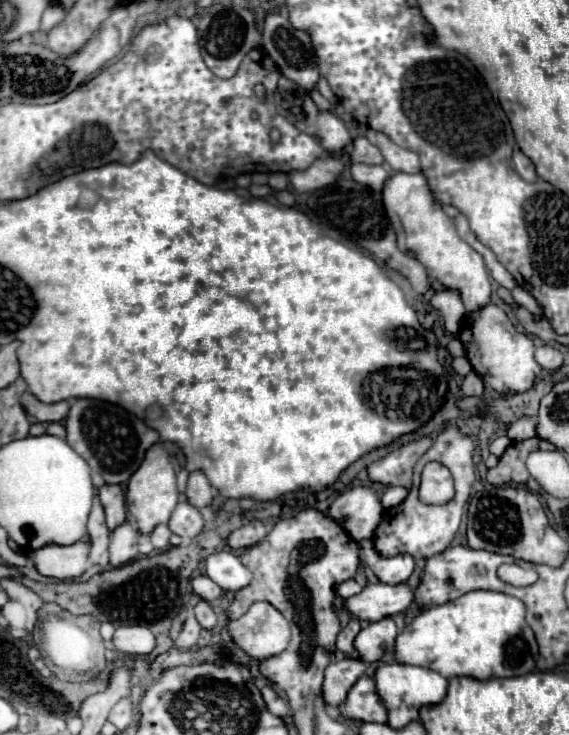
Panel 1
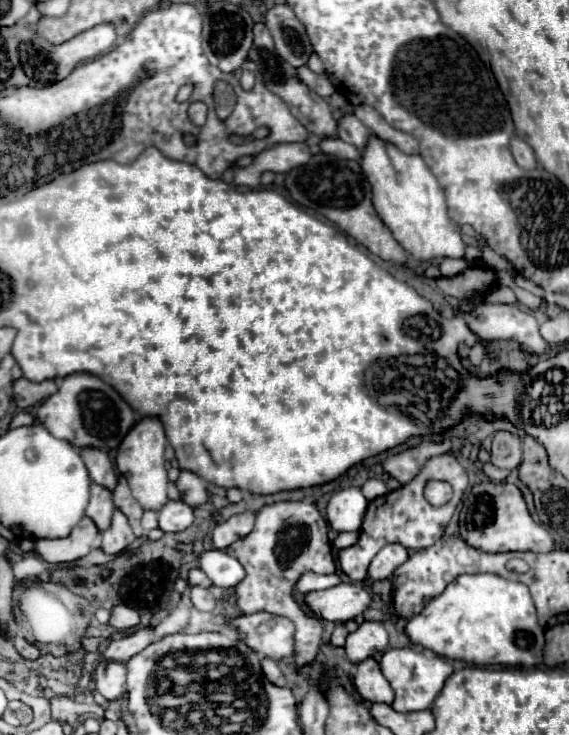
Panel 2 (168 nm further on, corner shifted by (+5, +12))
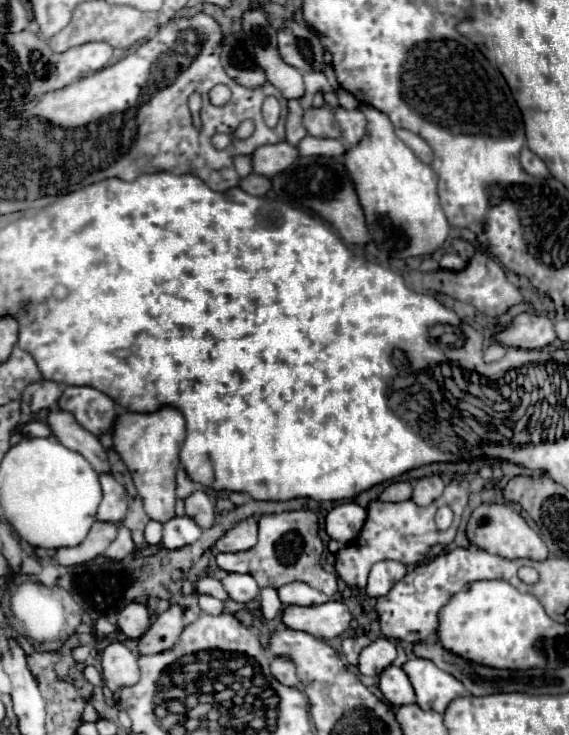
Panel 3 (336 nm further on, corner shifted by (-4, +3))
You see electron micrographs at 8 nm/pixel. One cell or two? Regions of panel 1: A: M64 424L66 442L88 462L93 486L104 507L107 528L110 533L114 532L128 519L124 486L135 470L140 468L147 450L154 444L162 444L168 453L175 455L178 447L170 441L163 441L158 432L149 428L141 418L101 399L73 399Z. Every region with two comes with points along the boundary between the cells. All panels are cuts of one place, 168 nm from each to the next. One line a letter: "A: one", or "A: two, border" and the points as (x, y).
A: two, border (123, 486), (110, 483), (104, 484), (96, 490)

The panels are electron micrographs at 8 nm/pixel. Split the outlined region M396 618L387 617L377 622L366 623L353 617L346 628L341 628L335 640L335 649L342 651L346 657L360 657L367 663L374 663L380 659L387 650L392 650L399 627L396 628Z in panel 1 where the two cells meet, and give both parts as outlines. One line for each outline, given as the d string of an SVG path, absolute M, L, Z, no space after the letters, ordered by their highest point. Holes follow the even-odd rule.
M353 617L346 628L341 628L335 640L335 649L342 651L346 657L357 657L357 650L354 647L354 640L359 634L363 622Z
M387 617L362 625L354 640L358 657L367 663L374 663L385 651L392 650L399 630L394 621L397 621L396 618Z

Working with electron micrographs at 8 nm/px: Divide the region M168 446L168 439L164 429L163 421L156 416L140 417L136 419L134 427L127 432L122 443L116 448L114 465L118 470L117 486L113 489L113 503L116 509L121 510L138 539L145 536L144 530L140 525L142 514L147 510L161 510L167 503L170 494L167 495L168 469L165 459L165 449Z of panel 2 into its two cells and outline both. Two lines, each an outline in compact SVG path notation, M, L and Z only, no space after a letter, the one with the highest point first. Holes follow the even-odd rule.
M151 415L137 418L134 427L130 428L130 432L127 432L122 443L116 448L117 456L114 457L116 470L125 477L133 497L143 511L159 511L170 498L170 494L167 495L167 487L170 488L170 484L167 478L168 464L165 459L166 446L168 439L163 421Z
M118 475L117 486L115 486L112 493L113 503L116 509L121 510L121 512L127 516L130 526L134 529L136 537L141 539L142 536L143 538L145 533L140 525L140 520L142 519L144 511L133 497L128 482L126 482L123 475Z

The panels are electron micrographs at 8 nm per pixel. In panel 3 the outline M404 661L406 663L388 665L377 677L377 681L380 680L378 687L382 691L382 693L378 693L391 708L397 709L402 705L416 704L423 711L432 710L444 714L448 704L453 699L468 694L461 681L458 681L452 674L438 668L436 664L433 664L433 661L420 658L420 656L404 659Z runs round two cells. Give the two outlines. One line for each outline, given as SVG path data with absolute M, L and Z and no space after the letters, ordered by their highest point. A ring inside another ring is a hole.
M420 656L404 659L400 663L404 673L414 688L415 704L423 711L436 711L444 714L448 704L456 697L466 696L464 684L450 673Z
M393 663L385 667L377 677L378 680L380 680L378 687L382 691L382 693L378 693L391 708L397 709L402 705L415 704L416 696L414 688L412 688L408 675L404 673L400 664Z

